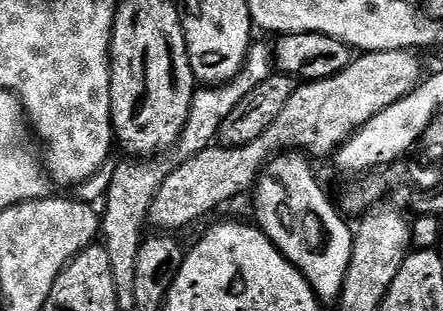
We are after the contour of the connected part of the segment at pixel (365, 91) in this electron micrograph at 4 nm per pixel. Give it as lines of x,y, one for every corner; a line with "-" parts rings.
413,50
367,52
358,55
342,72
325,80
302,83
295,94
291,94
291,102
283,106
283,114
273,120
272,126
258,140
241,148
210,146
171,173
150,206
148,219
157,227
154,229
176,233
176,228
195,223
232,196
248,193
262,168
278,150
300,150
313,158
332,157
353,133
371,122
371,118
416,90
423,80
421,60
417,56
420,55

